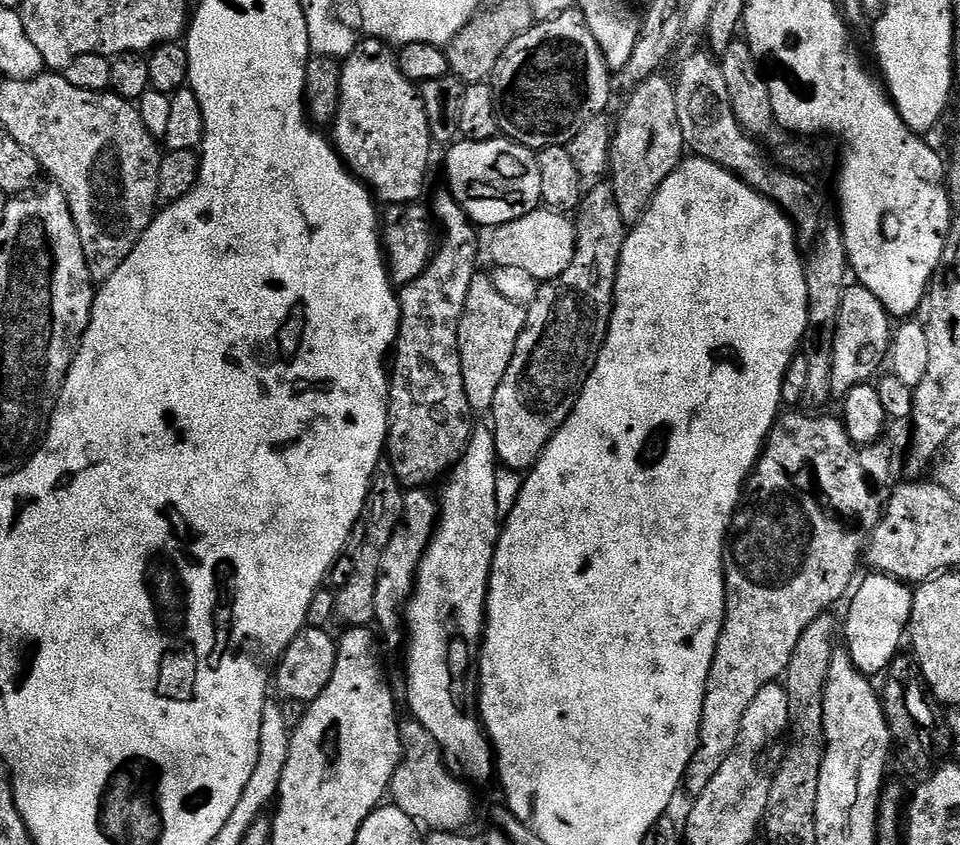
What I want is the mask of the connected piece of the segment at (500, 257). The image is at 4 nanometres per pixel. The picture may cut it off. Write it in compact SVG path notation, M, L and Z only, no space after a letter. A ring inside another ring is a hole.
M543 206L514 222L501 224L491 233L492 264L495 267L514 266L534 274L538 281L553 280L561 276L574 262L576 249L576 225L563 212L553 212Z

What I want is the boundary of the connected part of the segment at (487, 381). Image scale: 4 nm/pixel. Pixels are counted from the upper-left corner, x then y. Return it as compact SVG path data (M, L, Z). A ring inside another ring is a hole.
M478 274L470 282L470 294L466 294L466 310L462 310L462 322L458 326L458 350L462 358L462 382L468 404L473 413L491 413L494 394L510 370L518 338L524 329L525 309L505 298L491 275Z

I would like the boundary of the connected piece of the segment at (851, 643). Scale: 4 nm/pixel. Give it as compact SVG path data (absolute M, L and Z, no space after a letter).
M871 574L864 581L855 585L848 604L848 617L842 620L842 636L848 639L846 644L847 652L852 655L856 669L863 672L869 678L876 678L876 675L887 673L892 667L892 661L896 659L901 651L900 643L905 643L906 633L909 631L912 622L912 598L913 589L905 581L896 580L893 576L883 574Z

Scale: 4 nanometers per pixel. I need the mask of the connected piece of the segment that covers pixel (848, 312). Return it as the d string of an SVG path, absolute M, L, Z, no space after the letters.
M858 282L849 283L842 294L842 310L838 314L838 330L834 338L834 370L830 374L833 397L842 398L850 394L854 386L869 383L883 364L885 367L892 351L893 331L893 317L889 316L882 302L878 302L866 286Z

